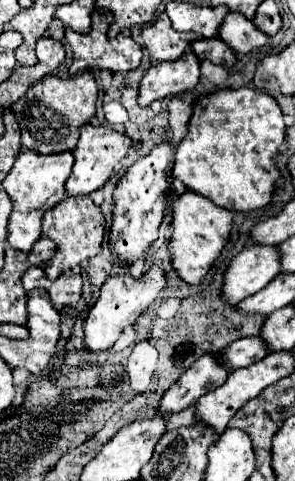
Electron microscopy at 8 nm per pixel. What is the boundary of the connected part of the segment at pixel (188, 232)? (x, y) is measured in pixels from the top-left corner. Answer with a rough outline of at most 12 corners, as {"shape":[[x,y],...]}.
{"shape":[[187,191],[173,203],[173,267],[201,285],[233,213]]}

